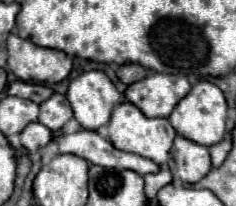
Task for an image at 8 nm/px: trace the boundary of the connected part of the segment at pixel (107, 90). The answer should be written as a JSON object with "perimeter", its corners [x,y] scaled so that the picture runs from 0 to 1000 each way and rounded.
{"perimeter":[[[381,340],[322,369],[297,398],[280,466],[314,534],[314,573],[364,631],[415,631],[458,602],[475,524],[508,485],[492,417],[424,340]]]}

